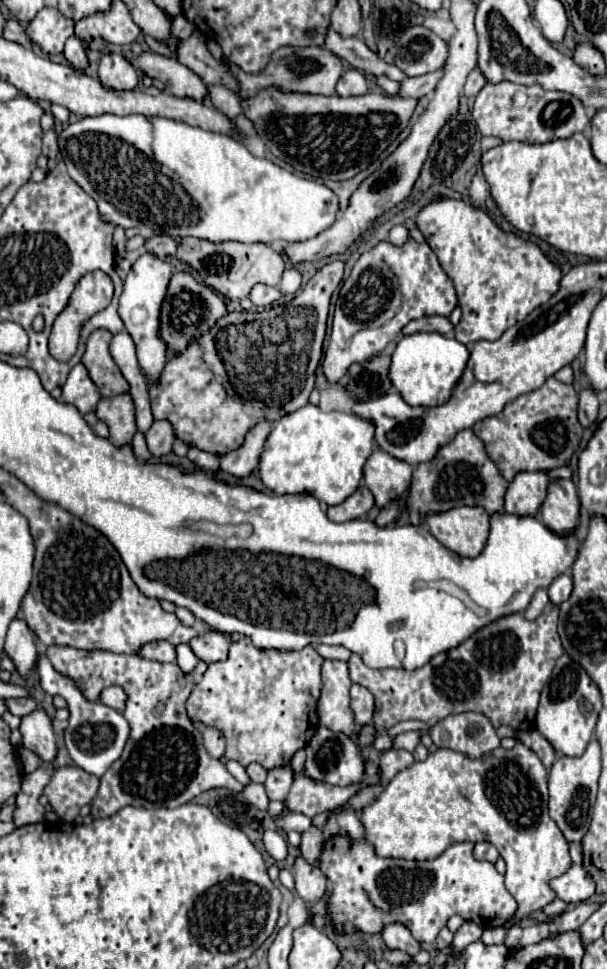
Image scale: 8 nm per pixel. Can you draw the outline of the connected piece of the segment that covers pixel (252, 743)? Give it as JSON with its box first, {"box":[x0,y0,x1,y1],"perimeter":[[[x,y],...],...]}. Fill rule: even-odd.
{"box":[187,638,323,770],"perimeter":[[[241,638],[233,642],[229,648],[229,658],[225,662],[209,664],[203,680],[193,688],[187,700],[187,714],[195,722],[203,722],[207,726],[219,728],[227,740],[225,756],[243,766],[251,762],[261,764],[271,770],[277,766],[287,766],[293,754],[299,748],[305,748],[313,738],[319,720],[315,714],[315,706],[321,694],[321,664],[323,658],[315,652],[313,646],[305,646],[303,650],[261,650],[249,638]]]}

